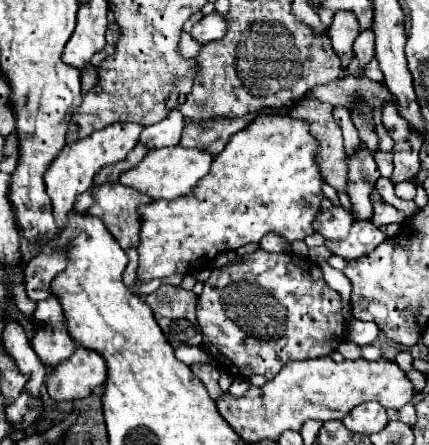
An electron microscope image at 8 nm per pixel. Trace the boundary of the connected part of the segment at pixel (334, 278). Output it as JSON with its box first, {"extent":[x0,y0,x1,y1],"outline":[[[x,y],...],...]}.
{"extent":[320,261,350,319],"outline":[[[326,261],[320,263],[320,269],[322,269],[322,273],[324,273],[324,281],[326,281],[332,289],[336,289],[336,291],[340,293],[342,305],[344,305],[344,319],[348,319],[348,317],[350,317],[350,281],[348,281],[348,277],[346,277],[342,271],[332,269]]]}

